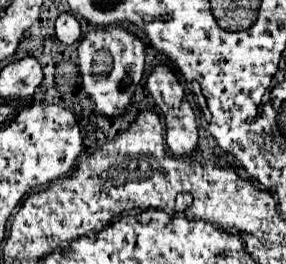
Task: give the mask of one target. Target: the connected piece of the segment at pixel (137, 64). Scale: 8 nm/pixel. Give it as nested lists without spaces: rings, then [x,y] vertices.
[[[109,27],[109,29],[97,29],[87,33],[81,39],[77,53],[79,53],[81,85],[83,91],[89,95],[89,99],[95,103],[97,113],[109,119],[121,115],[131,103],[131,97],[143,77],[143,65],[145,65],[143,43],[133,33],[127,33],[125,29]]]

